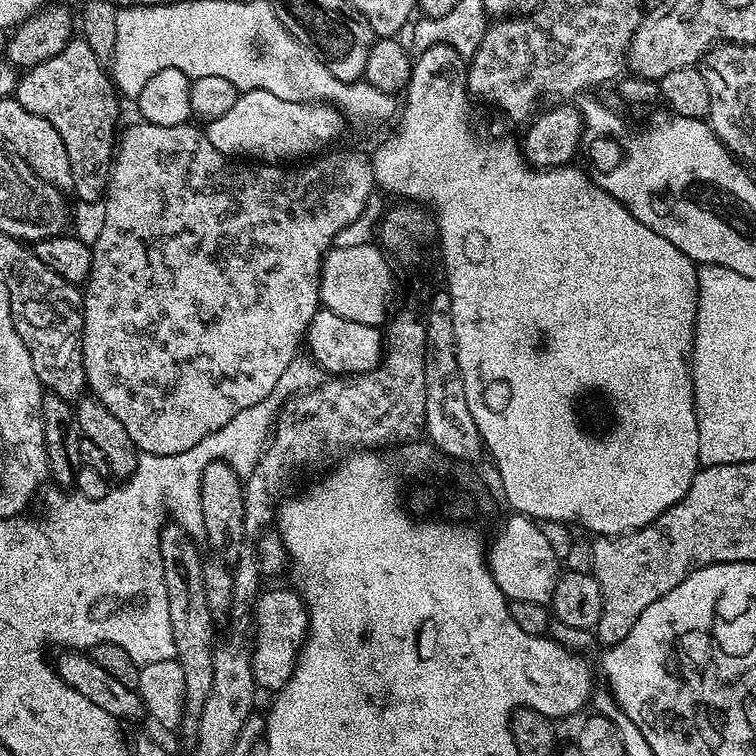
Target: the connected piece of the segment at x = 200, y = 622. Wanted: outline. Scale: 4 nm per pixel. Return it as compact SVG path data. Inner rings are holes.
M168 522L160 529L160 549L162 550L162 570L166 578L166 599L170 601L170 630L174 630L175 659L182 666L186 678L186 698L184 699L184 723L182 733L188 742L195 741L198 722L202 718L202 706L210 696L210 686L214 680L214 660L212 650L212 623L214 617L206 602L206 586L202 582L204 560L196 549L197 541L187 530L175 522Z

